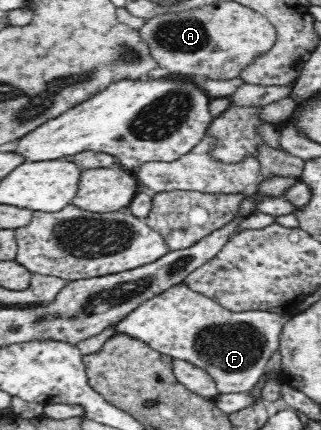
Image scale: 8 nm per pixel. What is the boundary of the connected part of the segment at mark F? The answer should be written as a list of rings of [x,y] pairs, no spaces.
[[[185,282],[172,286],[158,296],[140,305],[124,321],[115,326],[115,333],[128,335],[144,341],[159,354],[184,360],[205,369],[222,393],[244,393],[250,391],[264,375],[266,364],[272,353],[279,349],[279,339],[284,325],[289,321],[285,314],[249,310],[234,313],[216,303],[212,298],[192,291]]]

